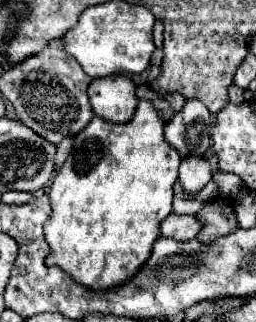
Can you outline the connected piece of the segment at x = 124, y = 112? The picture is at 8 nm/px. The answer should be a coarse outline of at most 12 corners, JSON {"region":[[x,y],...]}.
{"region":[[128,75],[92,79],[96,115],[126,123],[138,103]]}

